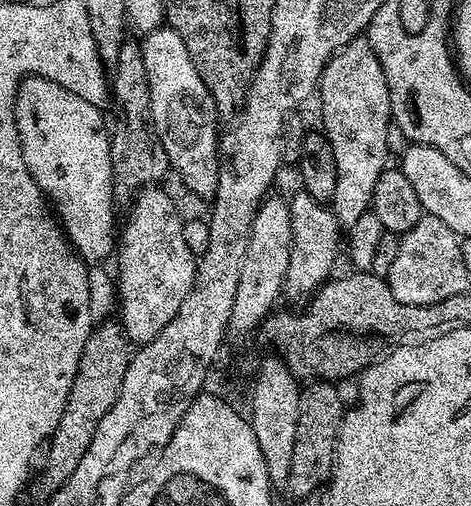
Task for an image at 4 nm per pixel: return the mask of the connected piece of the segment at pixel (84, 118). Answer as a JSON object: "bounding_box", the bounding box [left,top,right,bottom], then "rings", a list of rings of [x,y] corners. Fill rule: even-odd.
{"bounding_box":[16,76,118,266],"rings":[[[26,76],[16,91],[16,129],[20,135],[22,158],[45,197],[50,201],[58,223],[68,237],[77,256],[89,265],[96,266],[113,255],[118,244],[118,216],[112,195],[112,159],[110,158],[109,125],[104,125],[105,113],[86,98],[66,90],[56,80],[41,76]]]}

